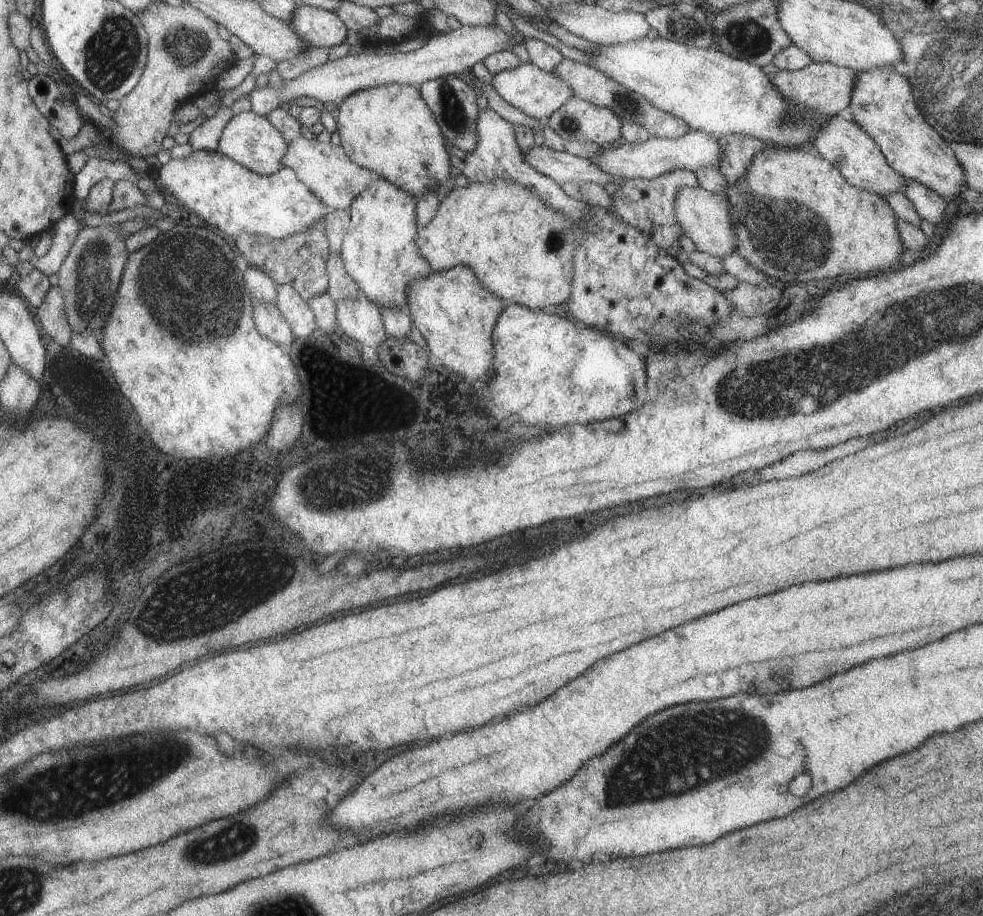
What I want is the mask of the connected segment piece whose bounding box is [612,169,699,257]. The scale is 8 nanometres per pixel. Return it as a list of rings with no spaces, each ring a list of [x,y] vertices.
[[[674,169],[660,174],[652,179],[628,179],[622,187],[618,187],[612,196],[612,208],[618,218],[628,222],[630,226],[642,230],[658,246],[660,252],[676,257],[680,250],[680,236],[682,226],[674,212],[676,192],[680,188],[698,188],[698,179],[693,171],[688,169]]]

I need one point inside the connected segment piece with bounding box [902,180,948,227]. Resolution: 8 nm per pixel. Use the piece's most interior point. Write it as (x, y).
(930, 206)

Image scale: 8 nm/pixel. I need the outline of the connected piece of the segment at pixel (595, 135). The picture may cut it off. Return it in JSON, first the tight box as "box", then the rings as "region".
{"box":[545,95,622,147],"region":[[[574,95],[568,98],[545,122],[549,123],[552,130],[566,142],[576,140],[609,147],[610,145],[616,145],[617,140],[622,138],[622,120],[614,110],[596,106]]]}

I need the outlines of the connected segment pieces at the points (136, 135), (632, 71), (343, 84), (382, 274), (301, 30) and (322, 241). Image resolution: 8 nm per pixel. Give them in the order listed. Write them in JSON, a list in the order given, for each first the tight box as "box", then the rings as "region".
[{"box":[103,2,237,160],"region":[[[163,2],[157,3],[136,14],[149,39],[147,64],[138,85],[120,100],[120,108],[112,117],[116,128],[103,130],[103,133],[106,139],[110,140],[113,149],[124,151],[127,157],[154,160],[155,156],[163,150],[163,141],[167,137],[168,129],[173,122],[173,114],[178,107],[191,102],[199,95],[215,90],[218,76],[235,64],[237,57],[229,42],[220,37],[218,24],[189,3],[186,3],[184,7],[172,7]]]},{"box":[588,36,828,148],"region":[[[658,36],[656,39],[646,37],[636,42],[630,40],[620,44],[597,44],[596,50],[592,50],[588,55],[591,55],[588,64],[606,74],[608,78],[612,78],[614,82],[644,96],[658,110],[684,120],[692,131],[704,131],[717,138],[728,134],[740,134],[740,136],[754,136],[767,146],[798,148],[807,142],[809,136],[813,140],[820,126],[824,126],[828,119],[816,109],[798,106],[788,98],[784,98],[772,86],[770,75],[762,72],[762,67],[748,64],[736,57],[732,58],[716,47],[703,49]]]},{"box":[250,24,514,115],"region":[[[498,24],[492,26],[463,26],[448,33],[438,33],[421,48],[407,53],[376,54],[373,46],[360,42],[360,46],[367,49],[355,56],[349,56],[327,61],[323,66],[318,66],[304,72],[294,80],[286,80],[280,88],[266,86],[255,88],[250,92],[252,112],[258,115],[272,113],[284,103],[300,97],[315,98],[326,106],[340,106],[351,95],[368,88],[383,86],[384,84],[402,84],[418,87],[432,79],[450,75],[461,75],[466,70],[471,70],[476,62],[483,61],[487,56],[504,51],[511,51],[514,46],[512,35],[508,35]]]},{"box":[339,178,431,309],"region":[[[376,178],[358,194],[348,212],[350,225],[339,256],[346,273],[370,303],[384,308],[408,309],[410,282],[426,276],[431,267],[420,254],[417,239],[417,199],[386,178]]]},{"box":[289,5,348,47],"region":[[[298,5],[289,26],[306,44],[334,47],[345,42],[348,28],[335,12]]]},{"box":[236,219,329,302],"region":[[[324,219],[315,223],[306,233],[293,235],[283,240],[270,239],[266,235],[240,233],[236,239],[236,248],[248,262],[248,266],[258,268],[278,285],[288,284],[306,302],[314,296],[325,294],[329,290],[327,261],[329,260],[329,241],[325,232]]]}]

